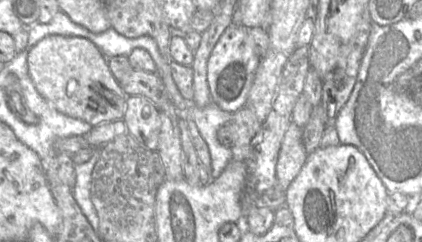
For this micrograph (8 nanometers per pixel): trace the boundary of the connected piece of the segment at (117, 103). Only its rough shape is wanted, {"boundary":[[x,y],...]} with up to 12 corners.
{"boundary":[[50,35],[28,73],[57,111],[96,126],[126,93],[86,38]]}

